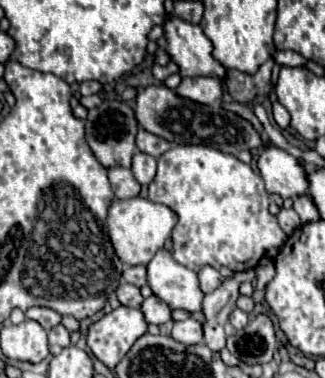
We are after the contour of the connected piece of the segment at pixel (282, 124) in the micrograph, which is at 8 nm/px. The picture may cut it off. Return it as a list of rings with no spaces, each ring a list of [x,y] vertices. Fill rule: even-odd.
[[[273,103],[272,104],[272,113],[273,113],[273,118],[276,122],[276,124],[280,128],[285,129],[289,126],[290,114],[284,106],[282,106],[280,103]]]

